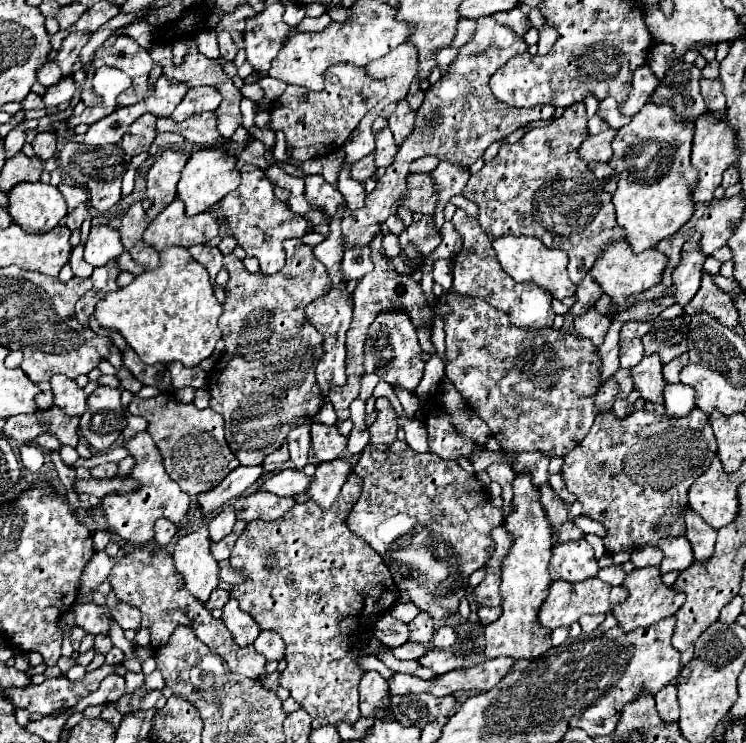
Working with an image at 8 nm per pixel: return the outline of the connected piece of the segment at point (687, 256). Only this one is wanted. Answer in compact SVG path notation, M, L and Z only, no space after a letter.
M694 234L682 246L682 258L672 272L674 290L678 290L678 304L686 306L700 288L702 266L708 256L700 250L700 234Z

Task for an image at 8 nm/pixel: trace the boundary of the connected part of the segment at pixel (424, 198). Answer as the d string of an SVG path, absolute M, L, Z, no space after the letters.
M412 174L408 178L408 200L402 202L402 208L410 208L412 212L422 212L434 218L434 210L438 204L436 182L430 174Z

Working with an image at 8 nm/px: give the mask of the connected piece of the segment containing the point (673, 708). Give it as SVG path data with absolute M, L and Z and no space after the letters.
M668 684L664 686L654 698L656 698L656 706L658 706L658 712L662 714L664 720L678 720L678 714L680 714L680 708L678 708L678 698L676 698L676 684Z

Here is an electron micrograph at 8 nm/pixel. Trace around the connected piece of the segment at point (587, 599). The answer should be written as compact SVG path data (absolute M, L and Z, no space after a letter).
M588 578L584 582L566 582L566 580L556 580L550 586L550 594L546 602L540 608L540 624L554 630L558 626L570 626L576 622L582 614L600 614L600 612L612 612L612 608L628 598L628 590L624 586L610 586L602 582L600 578Z

